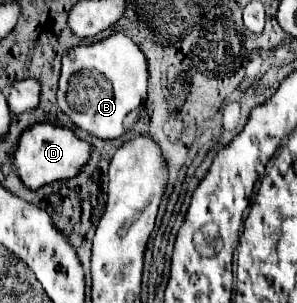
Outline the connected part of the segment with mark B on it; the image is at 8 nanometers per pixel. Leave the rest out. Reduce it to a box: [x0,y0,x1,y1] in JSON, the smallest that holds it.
[57,32,149,140]

